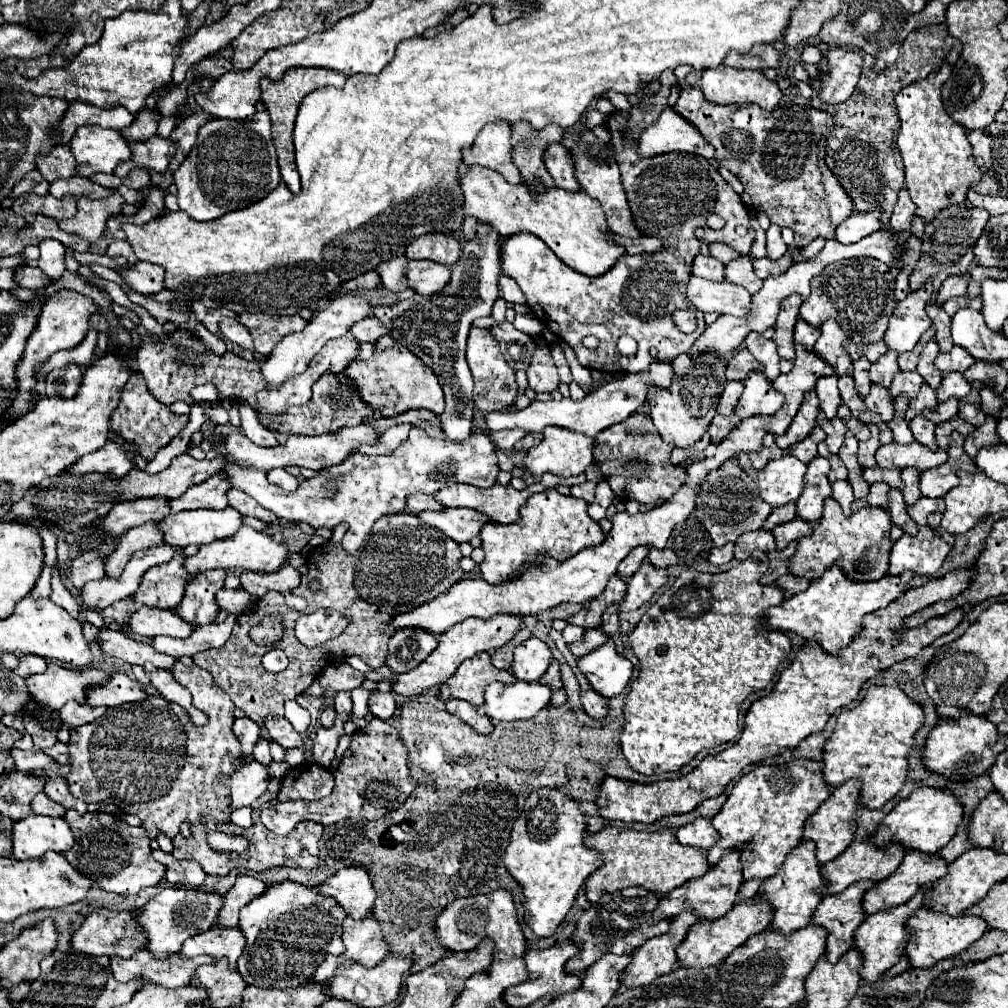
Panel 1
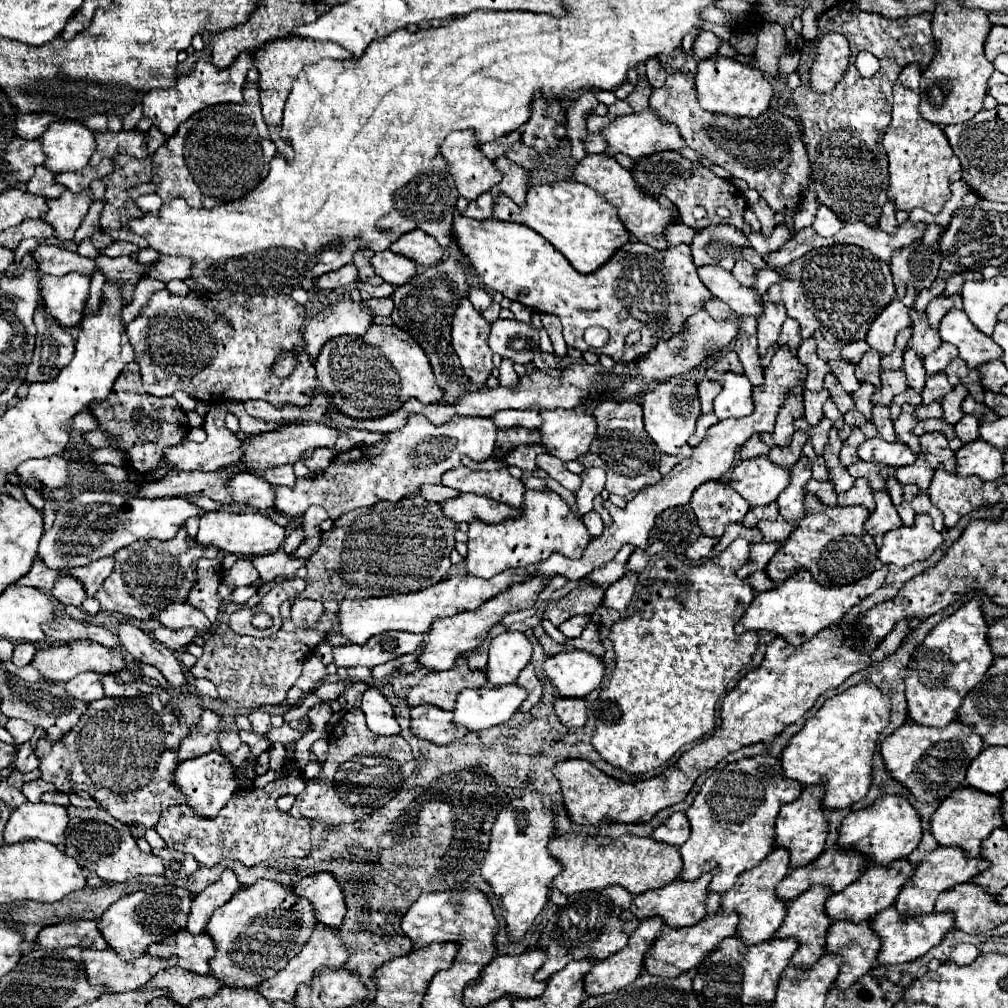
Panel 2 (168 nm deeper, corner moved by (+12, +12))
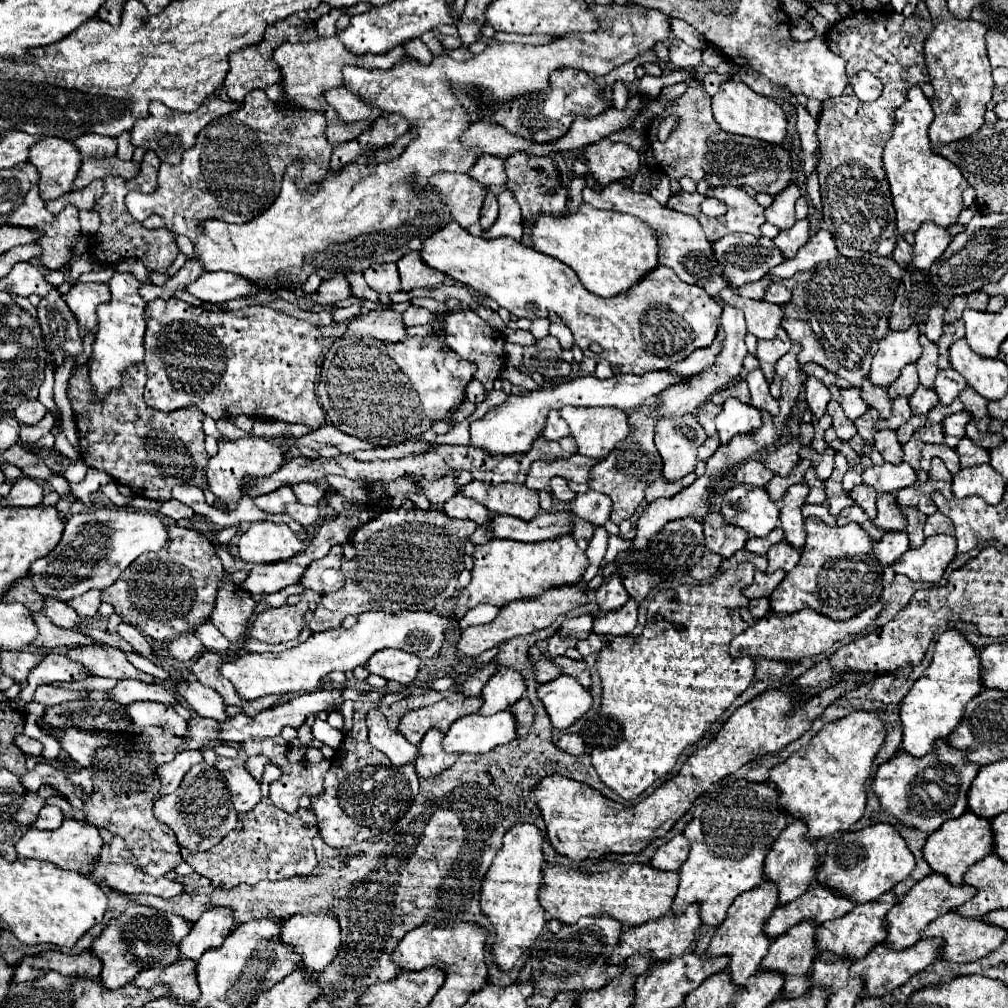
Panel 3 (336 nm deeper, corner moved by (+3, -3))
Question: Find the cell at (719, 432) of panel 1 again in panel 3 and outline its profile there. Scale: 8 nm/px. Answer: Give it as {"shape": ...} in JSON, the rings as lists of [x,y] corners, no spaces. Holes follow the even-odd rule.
{"shape":[[[712,435],[712,437],[708,437],[700,447],[698,447],[698,465],[696,465],[696,475],[700,477],[700,475],[704,475],[704,467],[706,467],[706,461],[714,455],[714,451],[720,447],[720,439],[718,439],[718,435]]]}

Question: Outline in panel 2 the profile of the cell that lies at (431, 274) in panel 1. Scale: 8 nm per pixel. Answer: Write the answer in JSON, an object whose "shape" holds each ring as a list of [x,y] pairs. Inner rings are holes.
{"shape":[[[389,250],[377,252],[371,260],[375,272],[389,284],[393,286],[401,286],[405,284],[409,278],[413,278],[417,274],[417,264],[413,264],[413,260],[405,260],[405,256],[397,256]]]}

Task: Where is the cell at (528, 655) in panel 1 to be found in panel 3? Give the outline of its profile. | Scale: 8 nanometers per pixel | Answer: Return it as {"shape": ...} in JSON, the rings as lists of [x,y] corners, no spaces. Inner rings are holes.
{"shape":[[[502,669],[492,675],[492,679],[482,689],[484,705],[480,707],[480,715],[494,715],[498,711],[506,711],[514,705],[526,691],[524,679],[514,669]]]}

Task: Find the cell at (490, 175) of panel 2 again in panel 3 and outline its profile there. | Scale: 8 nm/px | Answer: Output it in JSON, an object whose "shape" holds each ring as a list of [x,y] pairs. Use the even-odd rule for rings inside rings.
{"shape":[[[436,173],[430,177],[430,191],[442,197],[448,205],[452,219],[460,227],[470,227],[478,223],[482,201],[486,197],[486,187],[470,179],[464,173]]]}

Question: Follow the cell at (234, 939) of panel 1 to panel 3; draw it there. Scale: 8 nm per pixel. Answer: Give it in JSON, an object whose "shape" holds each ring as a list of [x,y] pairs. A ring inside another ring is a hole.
{"shape":[[[176,961],[164,969],[146,969],[138,973],[132,983],[144,989],[152,989],[154,985],[168,985],[168,997],[178,999],[178,1003],[194,1003],[200,995],[194,971],[194,961]]]}

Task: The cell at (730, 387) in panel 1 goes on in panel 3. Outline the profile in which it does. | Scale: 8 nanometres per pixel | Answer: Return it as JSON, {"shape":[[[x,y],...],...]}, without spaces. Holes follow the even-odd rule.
{"shape":[[[706,401],[706,403],[704,403],[700,409],[698,409],[698,415],[696,415],[696,419],[698,419],[698,423],[704,427],[706,435],[714,435],[714,433],[716,433],[714,417],[720,413],[720,409],[722,409],[722,407],[714,405],[712,401]]]}

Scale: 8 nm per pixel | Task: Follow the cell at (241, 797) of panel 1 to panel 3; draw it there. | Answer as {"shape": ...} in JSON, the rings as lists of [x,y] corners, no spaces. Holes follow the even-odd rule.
{"shape":[[[206,763],[192,767],[184,775],[178,791],[162,795],[154,803],[154,817],[174,831],[180,847],[186,847],[190,851],[208,851],[210,847],[218,845],[230,831],[234,831],[238,823],[238,813],[230,803],[226,779],[220,771],[216,771],[216,767],[208,767]]]}

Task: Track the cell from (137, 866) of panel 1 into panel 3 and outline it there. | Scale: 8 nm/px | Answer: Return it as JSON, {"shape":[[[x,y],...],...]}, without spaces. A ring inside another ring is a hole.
{"shape":[[[114,837],[110,845],[102,847],[98,867],[92,875],[122,893],[150,893],[172,899],[184,891],[182,883],[178,881],[170,881],[166,877],[156,879],[142,873],[138,861],[134,859],[134,855],[130,855],[120,837]]]}

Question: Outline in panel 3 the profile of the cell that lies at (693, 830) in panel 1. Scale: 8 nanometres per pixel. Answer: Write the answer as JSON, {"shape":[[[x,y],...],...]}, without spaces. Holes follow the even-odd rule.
{"shape":[[[676,835],[668,843],[658,847],[650,865],[658,871],[678,871],[678,867],[688,859],[688,849],[690,845],[684,835]]]}

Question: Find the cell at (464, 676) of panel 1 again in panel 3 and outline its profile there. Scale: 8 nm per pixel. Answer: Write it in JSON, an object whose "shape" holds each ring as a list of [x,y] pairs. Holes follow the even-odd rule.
{"shape":[[[456,691],[448,699],[406,713],[398,725],[398,733],[402,733],[410,743],[418,745],[426,735],[426,731],[438,729],[446,733],[450,723],[454,723],[454,719],[462,719],[470,713],[478,713],[480,707],[482,707],[480,697],[466,697]]]}

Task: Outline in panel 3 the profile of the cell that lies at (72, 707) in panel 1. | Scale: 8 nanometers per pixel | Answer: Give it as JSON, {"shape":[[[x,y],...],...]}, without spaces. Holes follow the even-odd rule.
{"shape":[[[134,679],[118,681],[118,685],[108,695],[114,697],[116,701],[120,701],[122,705],[130,705],[130,703],[136,703],[136,701],[158,701],[158,703],[164,703],[164,705],[176,705],[178,699],[180,699],[178,693],[168,691],[160,683],[146,685],[142,681],[134,681]]]}

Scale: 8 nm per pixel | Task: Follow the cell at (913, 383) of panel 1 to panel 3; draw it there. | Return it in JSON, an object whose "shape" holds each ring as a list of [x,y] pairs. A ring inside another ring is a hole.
{"shape":[[[898,397],[896,401],[892,401],[892,417],[890,419],[880,419],[876,421],[874,429],[900,429],[908,419],[912,417],[912,411],[910,411],[910,405],[908,405],[908,399],[906,397]]]}

